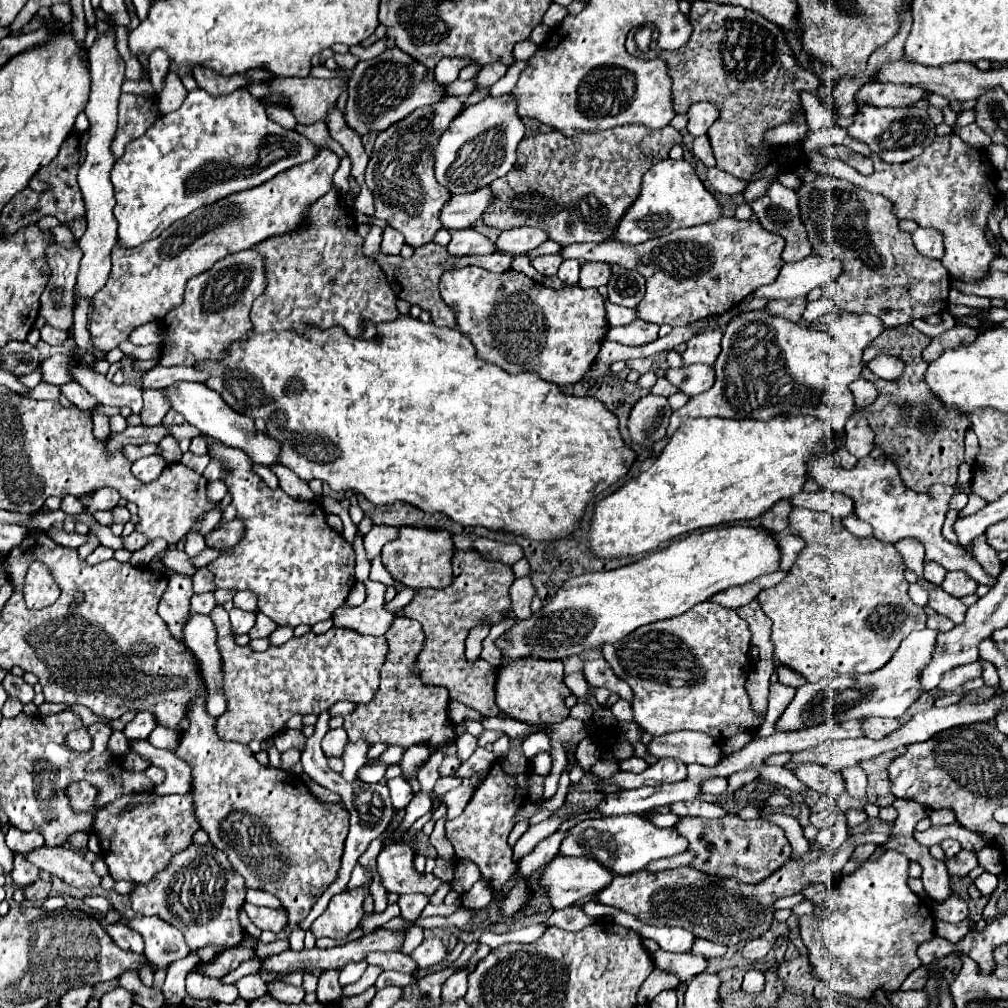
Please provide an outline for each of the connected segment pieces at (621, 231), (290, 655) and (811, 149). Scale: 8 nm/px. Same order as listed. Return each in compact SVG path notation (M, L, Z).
M665 159L643 175L641 191L631 207L619 219L615 231L611 233L611 241L621 241L629 245L643 243L647 239L663 237L673 233L679 227L693 227L701 223L709 223L721 217L721 207L715 197L703 187L701 179L695 175L695 169L687 161Z
M217 605L211 611L211 619L217 627L219 635L219 651L221 651L221 673L223 673L223 695L227 699L227 711L217 717L217 735L223 741L235 741L249 745L249 741L265 741L285 729L289 717L295 713L323 713L337 701L353 701L353 703L369 703L379 687L379 671L385 661L387 645L385 637L361 635L351 629L329 629L323 635L307 633L303 637L293 637L281 647L269 647L263 653L253 651L251 647L239 647L231 633L229 613Z
M843 127L835 129L823 129L823 131L809 131L803 139L803 149L807 151L809 169L843 177L845 181L867 189L869 193L879 193L887 197L893 203L893 215L897 219L911 219L919 227L931 227L939 233L943 233L945 243L945 255L943 265L951 273L951 277L957 277L961 281L975 281L977 277L985 277L985 269L989 269L989 241L985 237L987 233L987 217L993 211L993 207L999 201L999 191L995 187L993 179L993 165L983 151L973 149L967 145L957 133L949 135L937 135L929 147L923 149L919 157L913 157L907 163L887 165L879 161L877 155L869 153L875 165L873 175L865 177L857 173L853 167L845 165L841 159L827 157L821 149L829 143L837 145L855 145L857 151L867 155L865 145L861 145L857 139L849 137Z

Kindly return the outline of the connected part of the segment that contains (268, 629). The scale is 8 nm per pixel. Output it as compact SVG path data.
M257 613L257 623L253 625L253 629L249 631L249 637L251 639L257 639L257 637L269 637L273 633L273 629L277 629L277 623L273 619L269 619L267 615L263 613Z

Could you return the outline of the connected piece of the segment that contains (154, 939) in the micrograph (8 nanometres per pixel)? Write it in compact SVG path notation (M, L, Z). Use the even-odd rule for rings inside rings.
M133 917L125 923L145 937L145 957L157 967L152 987L161 990L167 973L165 967L191 953L183 933L159 917Z

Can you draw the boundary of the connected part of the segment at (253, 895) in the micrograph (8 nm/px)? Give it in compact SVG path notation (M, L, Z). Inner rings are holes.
M245 889L245 901L253 905L267 905L267 907L281 907L281 901L265 891L259 889Z

